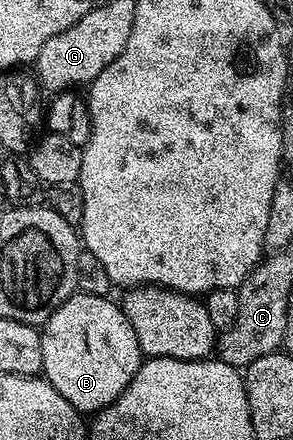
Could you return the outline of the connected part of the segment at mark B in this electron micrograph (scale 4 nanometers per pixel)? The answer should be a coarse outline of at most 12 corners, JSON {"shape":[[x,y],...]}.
{"shape":[[76,292],[41,326],[42,377],[83,416],[139,371],[110,297]]}

